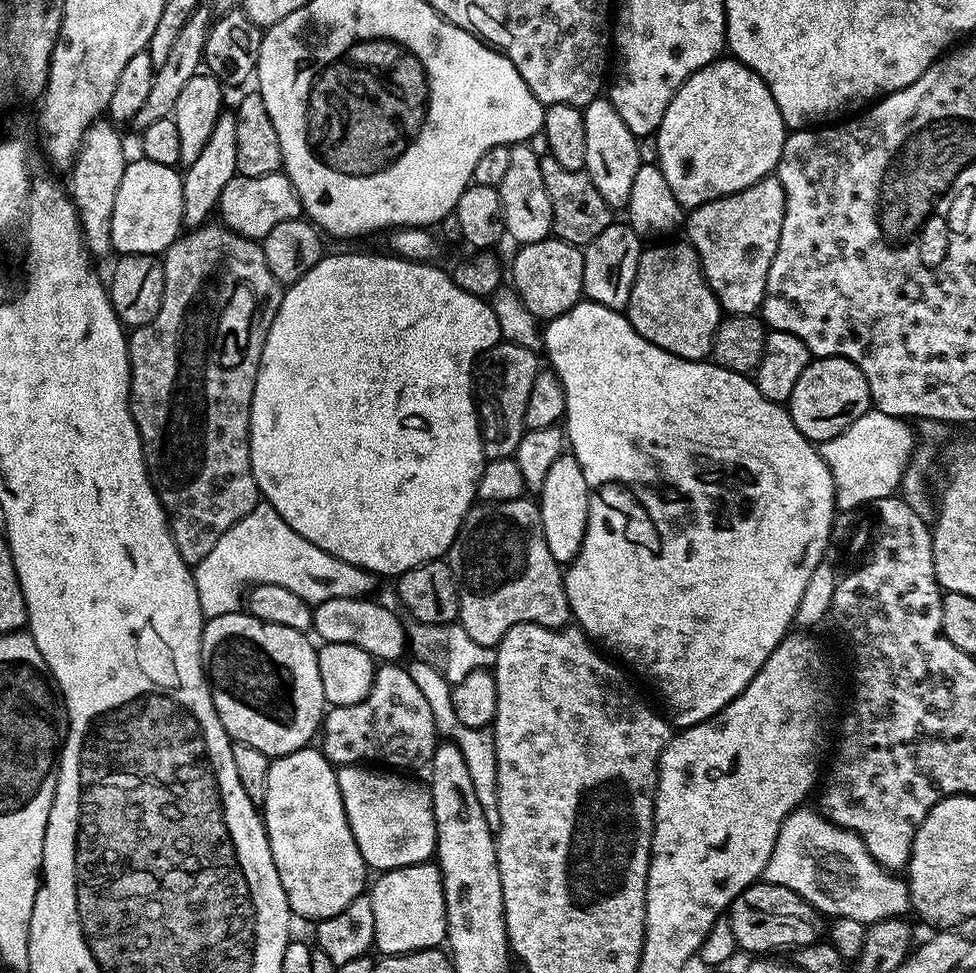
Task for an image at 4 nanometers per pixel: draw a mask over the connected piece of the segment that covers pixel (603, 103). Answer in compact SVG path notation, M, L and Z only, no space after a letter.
M597 98L590 103L583 105L584 125L586 126L586 162L584 171L594 182L598 194L610 206L627 205L631 194L631 187L634 186L635 175L642 165L640 158L641 141L622 122L622 114L614 110L611 100Z

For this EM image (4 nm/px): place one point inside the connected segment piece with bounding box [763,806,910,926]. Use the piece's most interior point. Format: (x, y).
(830, 867)

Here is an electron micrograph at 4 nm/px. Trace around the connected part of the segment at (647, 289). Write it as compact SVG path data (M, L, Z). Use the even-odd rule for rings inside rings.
M680 240L673 244L656 242L651 245L653 248L641 251L626 315L634 330L654 346L683 360L707 361L722 319L720 300L704 277L695 246Z

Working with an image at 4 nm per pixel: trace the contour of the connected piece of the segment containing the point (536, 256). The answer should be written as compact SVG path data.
M549 238L539 240L533 244L522 244L515 249L516 257L512 260L512 284L517 296L523 300L524 305L532 311L537 318L551 318L570 310L579 304L584 296L583 266L584 254L577 245L568 244L565 240Z

